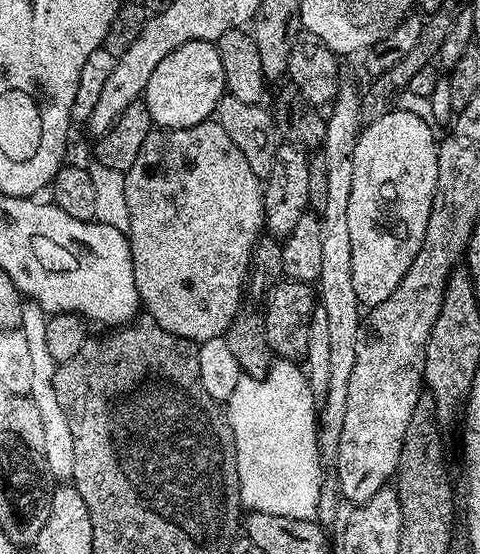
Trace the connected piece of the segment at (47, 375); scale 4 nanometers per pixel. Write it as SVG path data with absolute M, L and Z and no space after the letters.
M24 303L21 310L21 331L29 341L29 366L33 369L33 386L30 390L31 401L37 410L41 410L41 423L45 429L45 462L47 470L59 482L71 480L73 474L73 434L69 430L69 418L65 418L65 410L61 410L61 402L57 402L57 390L53 390L56 363L53 354L45 347L45 326L48 313L42 312L36 304Z

